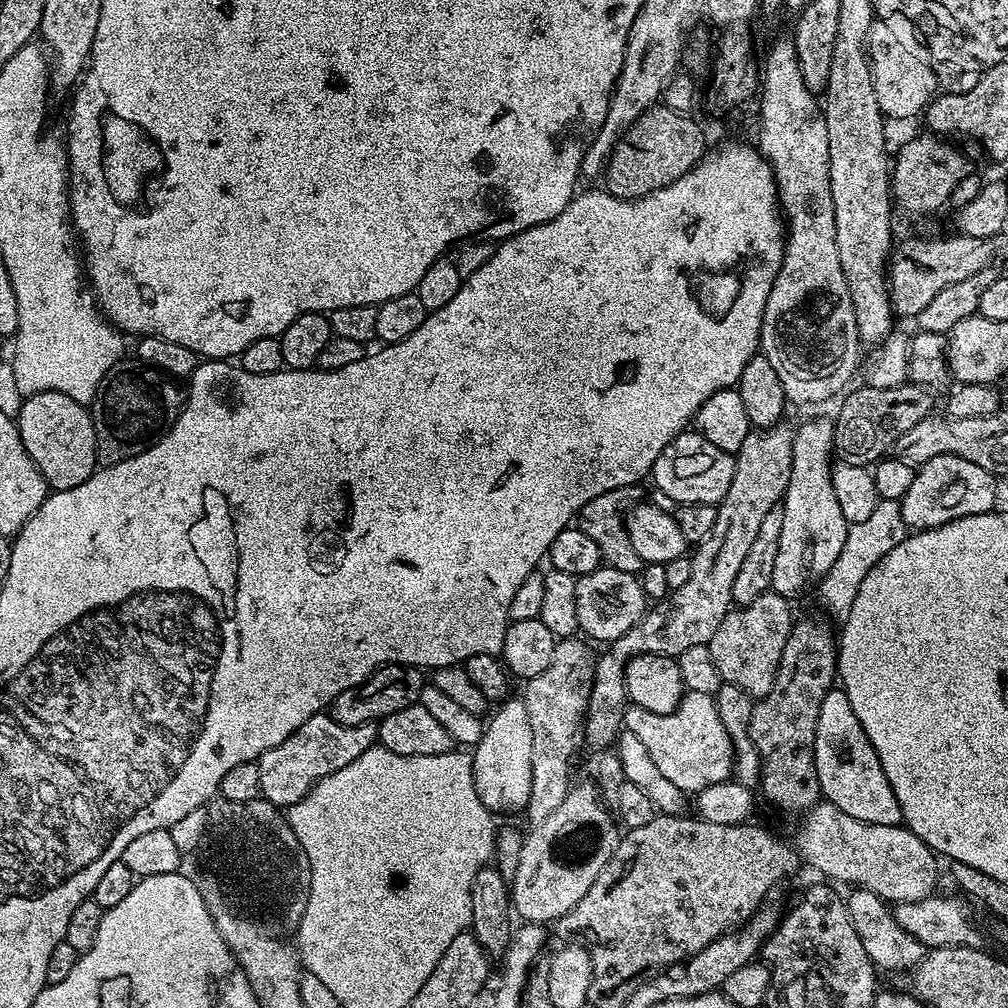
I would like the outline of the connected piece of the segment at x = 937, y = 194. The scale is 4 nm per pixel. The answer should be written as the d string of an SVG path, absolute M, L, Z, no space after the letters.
M936 134L928 136L916 136L913 140L908 140L900 148L900 153L895 153L894 163L890 168L890 193L897 209L909 212L912 216L924 216L927 212L936 212L945 203L952 199L954 186L962 182L973 171L972 164L955 148L952 144L943 144L941 137Z

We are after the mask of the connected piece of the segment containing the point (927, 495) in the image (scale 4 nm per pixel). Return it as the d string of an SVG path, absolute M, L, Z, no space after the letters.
M938 454L916 468L914 482L902 501L904 523L909 529L923 530L937 528L970 514L991 512L997 507L996 484L997 477L982 466L974 466L974 462L966 462L966 458L954 454Z

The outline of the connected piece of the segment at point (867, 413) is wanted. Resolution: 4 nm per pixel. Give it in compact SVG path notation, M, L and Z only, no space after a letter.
M905 382L893 388L854 388L839 401L840 413L834 416L832 425L832 446L841 464L863 468L875 465L895 445L896 440L902 438L910 426L914 426L914 422L920 422L934 412L932 396L928 393L931 391L923 384Z

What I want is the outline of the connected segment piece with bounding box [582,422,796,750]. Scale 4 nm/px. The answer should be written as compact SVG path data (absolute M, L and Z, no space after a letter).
M788 422L775 424L772 428L753 430L749 434L746 442L742 442L742 446L734 454L736 461L734 478L730 478L730 490L726 490L726 498L722 498L716 505L714 530L710 530L710 534L706 534L704 541L695 545L691 553L690 579L683 586L671 589L664 600L649 607L633 628L626 630L626 634L622 634L617 640L611 641L605 647L608 649L596 656L588 709L584 711L582 717L582 736L583 739L584 736L588 739L589 749L599 750L609 747L622 731L624 710L629 703L624 671L634 657L642 654L658 654L679 658L686 650L690 650L690 646L707 645L710 638L714 638L714 630L722 626L722 618L726 618L726 614L733 607L734 577L738 575L738 570L742 566L742 561L746 559L746 553L749 552L754 538L758 538L758 529L766 519L766 513L783 501L786 486L790 486L790 462L794 458L795 437L796 432Z

